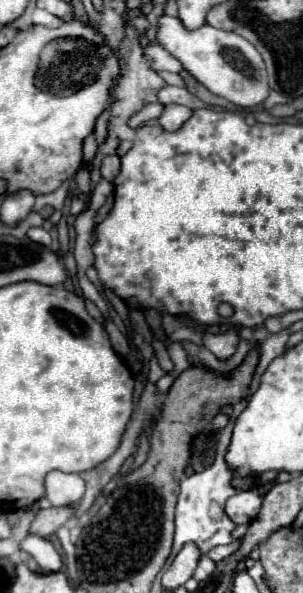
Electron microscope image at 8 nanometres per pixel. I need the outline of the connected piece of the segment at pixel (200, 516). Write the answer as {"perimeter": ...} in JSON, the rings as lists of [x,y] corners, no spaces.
{"perimeter":[[[243,399],[241,403],[237,403],[233,407],[233,415],[231,415],[231,423],[221,431],[221,437],[219,437],[219,451],[217,451],[217,457],[215,457],[215,463],[207,469],[207,471],[201,471],[201,473],[193,473],[185,479],[181,479],[181,489],[179,489],[179,497],[177,497],[177,509],[175,509],[175,532],[173,539],[173,551],[167,559],[167,563],[172,563],[173,557],[179,553],[179,549],[183,547],[183,543],[187,541],[195,541],[199,547],[201,547],[201,553],[207,555],[209,549],[220,545],[229,545],[233,542],[233,529],[237,527],[227,515],[225,515],[225,501],[237,491],[233,485],[231,485],[231,477],[233,477],[233,471],[229,469],[227,461],[225,461],[225,453],[227,453],[227,447],[229,447],[229,441],[231,441],[231,431],[233,431],[233,421],[241,415],[241,411],[245,409],[247,405],[247,399]]]}

